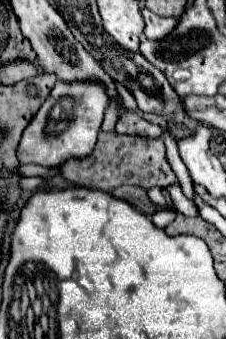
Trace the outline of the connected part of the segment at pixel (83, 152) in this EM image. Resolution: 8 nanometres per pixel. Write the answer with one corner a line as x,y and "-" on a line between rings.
57,82
49,94
49,100
39,108
37,116
29,122
17,148
21,164
61,166
69,158
87,158
97,142
97,134
103,122
109,98
97,84
61,84

